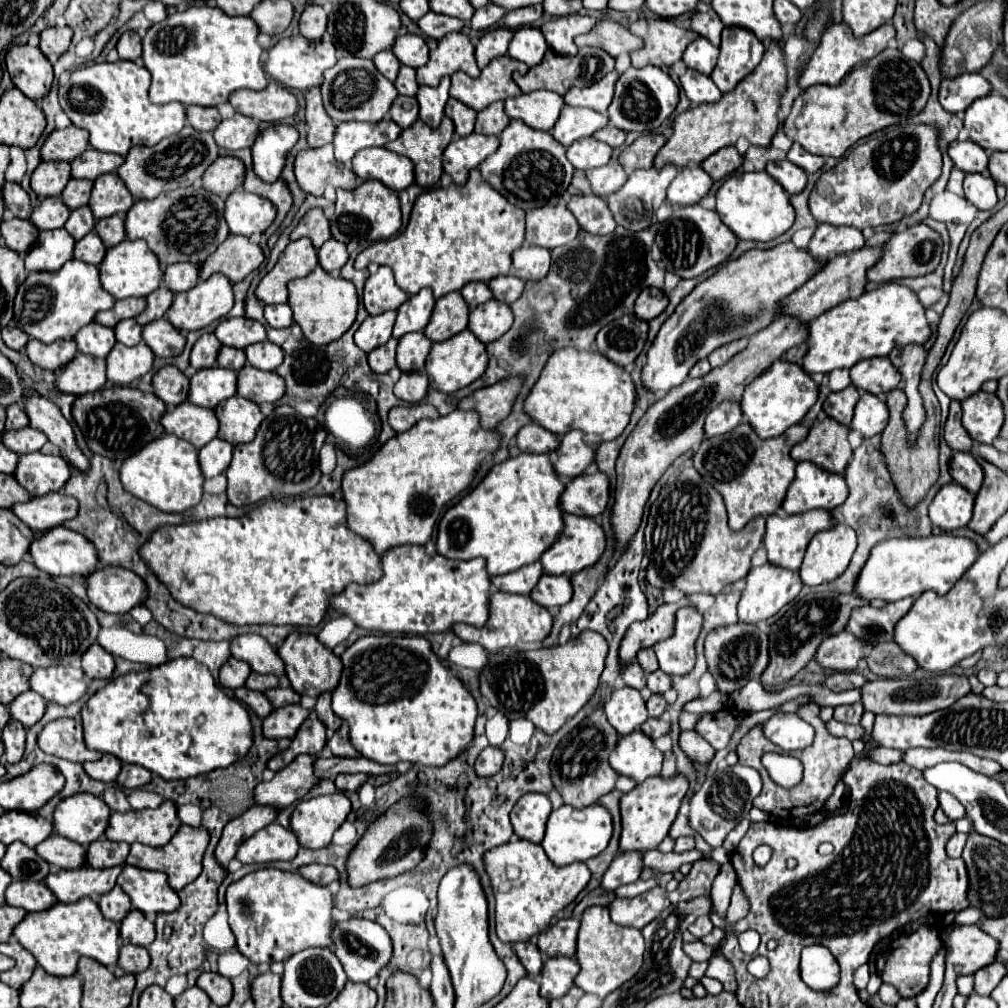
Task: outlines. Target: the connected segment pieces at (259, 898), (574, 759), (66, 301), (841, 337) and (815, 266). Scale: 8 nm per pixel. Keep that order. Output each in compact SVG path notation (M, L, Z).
M264 867L244 875L226 891L228 923L236 935L236 947L252 963L286 961L304 947L330 947L332 893L294 871Z
M596 711L586 717L576 729L572 729L556 747L550 763L552 783L562 795L564 803L572 807L590 807L600 801L602 795L608 795L614 789L618 773L608 765L608 755L618 743L618 733L612 731L604 711Z
M70 259L60 271L30 273L26 277L26 281L18 287L14 299L14 325L28 333L28 337L32 339L52 343L56 339L72 339L76 331L88 325L98 311L112 307L114 297L104 291L98 279L98 267Z
M884 283L878 289L866 291L858 299L844 301L810 321L806 337L808 351L802 365L806 373L830 373L834 369L850 369L862 359L888 355L896 345L924 345L928 337L930 323L916 293L896 283Z
M782 243L764 251L752 249L724 263L712 277L696 285L662 323L646 353L642 385L654 395L666 395L672 387L682 385L698 359L708 357L714 349L730 341L750 337L768 327L778 315L778 301L802 287L820 267L822 265L814 261L806 249L796 249L792 243Z

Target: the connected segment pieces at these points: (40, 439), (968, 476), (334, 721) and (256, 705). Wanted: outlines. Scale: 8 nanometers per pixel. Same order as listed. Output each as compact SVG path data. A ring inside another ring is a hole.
M22 427L20 431L4 431L2 433L2 443L18 455L40 451L46 441L48 441L46 435L32 427Z
M954 453L950 459L950 475L970 493L976 493L982 485L982 467L970 453Z
M322 693L316 701L316 707L314 707L314 713L316 717L330 729L330 731L336 731L340 729L342 721L332 713L332 707L330 707L330 693Z
M238 687L234 689L234 695L246 703L260 719L264 719L270 711L272 711L272 705L270 701L264 697L264 693L258 693L258 691L252 691L252 689L246 689L246 687Z

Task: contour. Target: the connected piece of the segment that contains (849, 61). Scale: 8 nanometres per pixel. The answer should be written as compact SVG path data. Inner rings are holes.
M844 21L832 23L832 25L824 31L820 45L816 47L816 51L814 51L814 55L812 55L812 59L810 59L810 63L808 63L808 67L804 69L804 73L802 73L800 79L798 79L798 85L800 85L802 89L806 89L806 87L810 87L810 85L818 85L818 83L838 85L840 79L842 79L854 65L858 65L858 63L862 63L862 61L868 61L868 59L876 57L882 49L886 49L888 41L894 39L894 35L896 35L894 27L892 27L890 23L886 23L886 25L880 25L876 31L872 31L872 33L868 33L868 35L862 35L860 39L856 39L856 37L852 35L852 29L850 29Z

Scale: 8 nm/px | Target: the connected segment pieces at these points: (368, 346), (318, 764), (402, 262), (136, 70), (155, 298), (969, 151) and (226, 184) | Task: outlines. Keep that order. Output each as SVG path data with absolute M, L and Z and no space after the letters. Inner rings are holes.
M384 311L382 315L366 317L364 323L358 327L358 331L354 333L354 343L366 353L388 343L388 339L392 337L394 319L396 319L396 311Z
M320 757L314 761L314 775L318 779L334 779L340 773L388 773L394 771L394 765L380 765L364 757L354 757L354 759L342 759L342 757Z
M478 169L470 171L470 177L464 185L450 185L450 187L436 187L424 191L412 209L410 223L398 237L376 241L366 247L354 261L356 269L366 269L372 261L378 265L388 265L394 271L396 283L408 293L414 295L422 287L430 287L434 291L434 299L460 291L470 281L490 281L498 275L508 275L512 269L512 251L524 243L524 211L512 207L508 199L504 199L496 189L492 189L482 177Z
M106 61L106 63L94 63L94 65L86 65L82 69L72 71L68 81L64 81L60 85L58 99L60 99L62 111L70 117L70 121L76 127L86 129L90 133L90 145L92 147L96 147L98 151L118 153L124 157L130 147L134 147L134 145L152 147L158 141L162 141L164 137L176 135L186 123L186 111L180 103L152 105L148 101L148 87L150 87L150 75L148 75L146 67L142 67L134 61L116 61L116 63Z
M160 285L156 291L152 291L152 295L146 297L146 309L136 317L136 323L146 325L146 323L150 323L154 319L164 317L164 313L172 305L172 299L174 299L174 293L168 287Z
M970 139L966 141L952 141L948 145L948 155L954 161L954 165L958 169L962 169L964 173L984 173L986 165L988 165L988 155L986 151L978 145L972 143Z
M218 157L202 175L204 189L226 199L244 183L244 163L236 157Z

